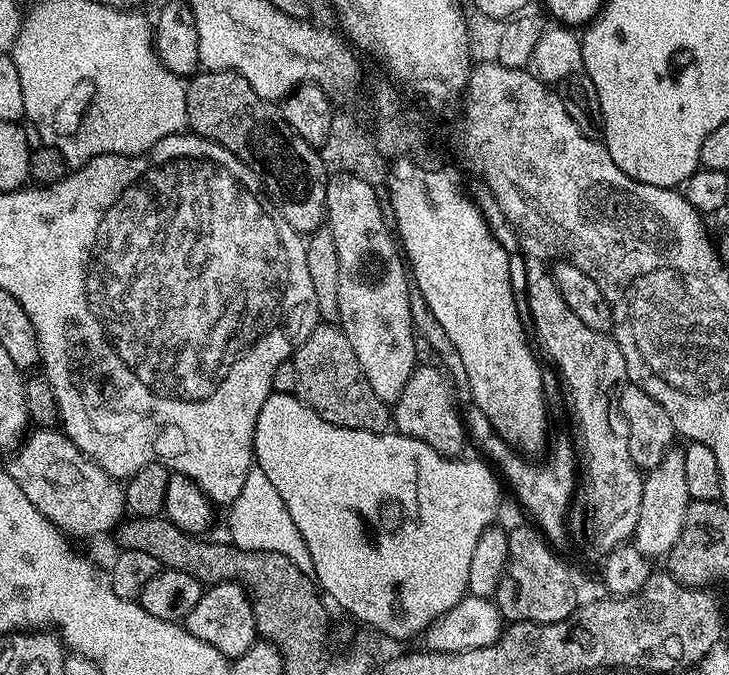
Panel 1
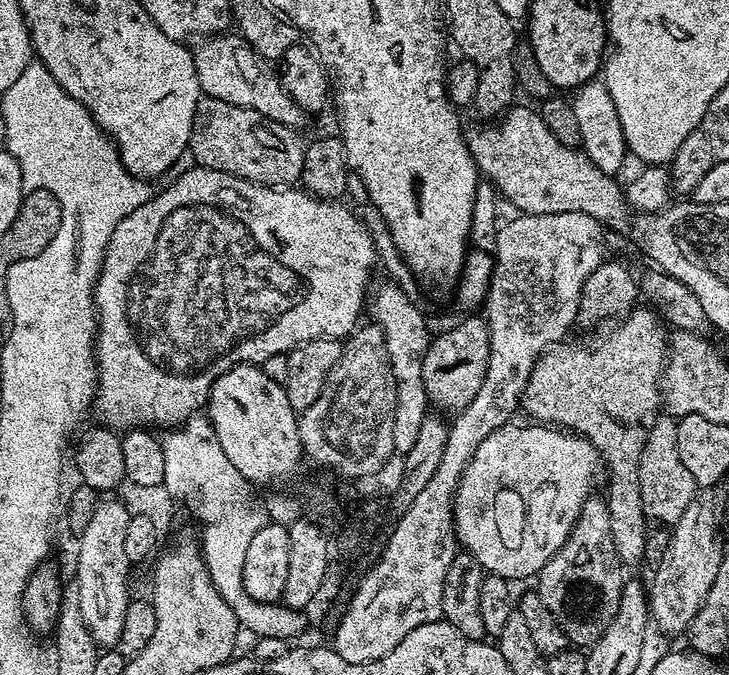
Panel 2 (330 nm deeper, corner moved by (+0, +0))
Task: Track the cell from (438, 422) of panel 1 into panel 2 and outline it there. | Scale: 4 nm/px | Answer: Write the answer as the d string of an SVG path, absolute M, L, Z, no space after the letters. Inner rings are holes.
M473 314L459 322L453 323L452 328L441 336L431 337L422 368L422 382L426 386L429 405L444 414L461 412L470 406L470 402L474 402L474 394L478 394L482 387L486 366L490 362L487 319L483 315Z

